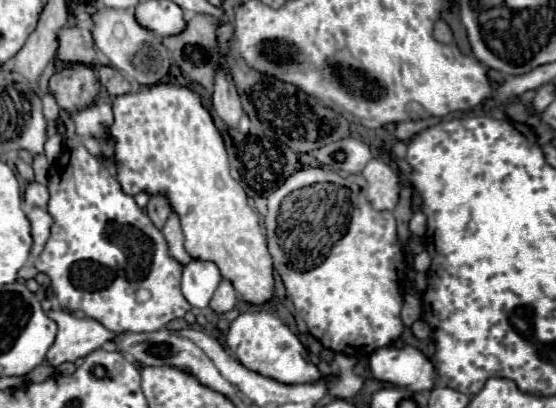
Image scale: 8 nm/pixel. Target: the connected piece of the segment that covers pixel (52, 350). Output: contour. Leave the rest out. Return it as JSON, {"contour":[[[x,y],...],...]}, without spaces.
{"contour":[[[59,307],[51,309],[47,315],[57,323],[57,337],[47,351],[47,361],[53,367],[59,367],[65,361],[75,363],[103,347],[103,343],[115,339],[113,331],[91,317],[75,317],[71,311]]]}

